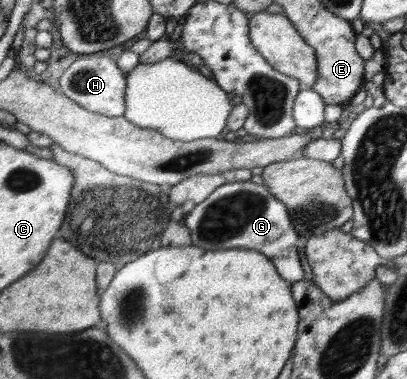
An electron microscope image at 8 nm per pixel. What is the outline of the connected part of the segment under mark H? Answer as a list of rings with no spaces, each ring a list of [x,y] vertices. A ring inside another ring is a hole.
[[[101,53],[77,55],[59,78],[58,91],[90,112],[114,118],[123,116],[126,110],[126,81],[126,73],[110,56],[102,56]]]

